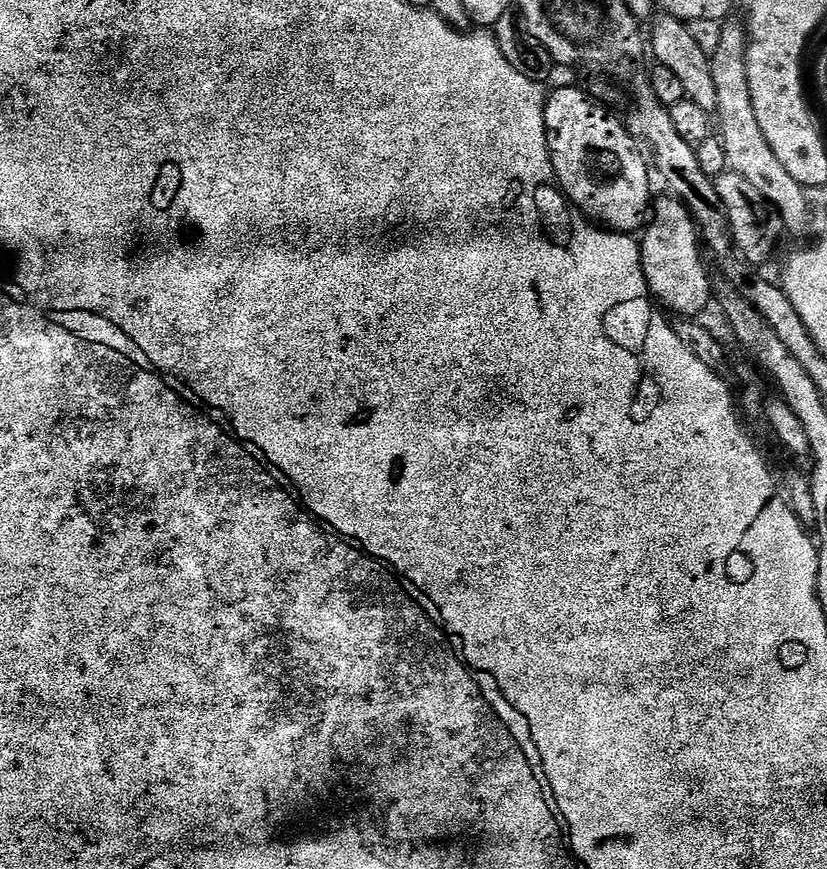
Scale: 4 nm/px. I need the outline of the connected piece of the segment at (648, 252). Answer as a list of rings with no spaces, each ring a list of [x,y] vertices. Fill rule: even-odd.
[[[672,194],[667,195],[655,201],[650,212],[650,223],[642,232],[644,240],[639,241],[642,270],[649,293],[659,303],[661,300],[669,313],[676,312],[672,314],[680,318],[696,318],[711,300],[713,303],[712,280],[704,269],[703,258],[700,257],[702,241],[692,213],[688,211],[688,206],[683,200]]]

